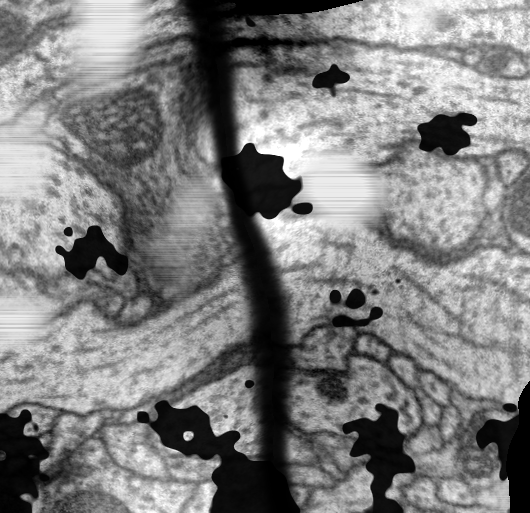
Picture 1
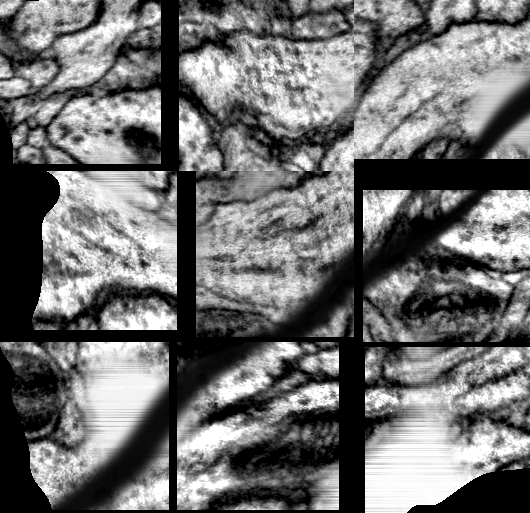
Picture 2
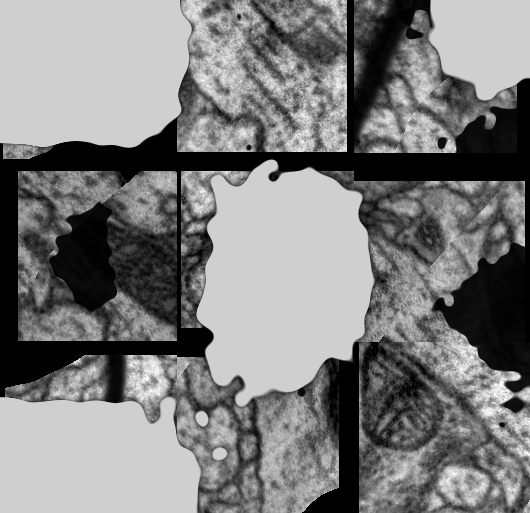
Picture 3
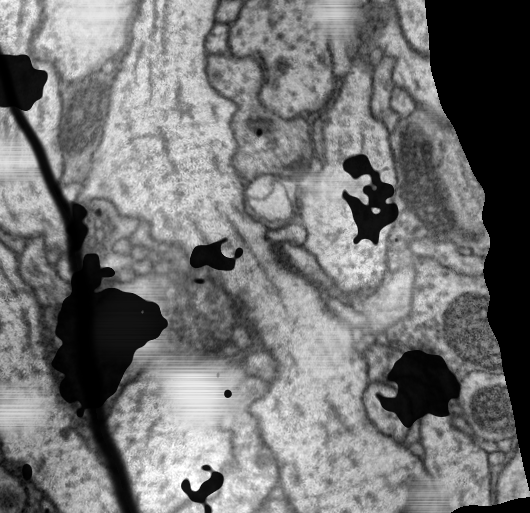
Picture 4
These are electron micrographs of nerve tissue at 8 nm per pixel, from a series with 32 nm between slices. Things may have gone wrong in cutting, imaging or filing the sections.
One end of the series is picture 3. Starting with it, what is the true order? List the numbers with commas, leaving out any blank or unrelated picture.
3, 4, 1, 2

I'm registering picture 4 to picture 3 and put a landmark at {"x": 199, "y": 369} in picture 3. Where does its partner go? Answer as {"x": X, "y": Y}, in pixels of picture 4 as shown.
{"x": 242, "y": 91}

